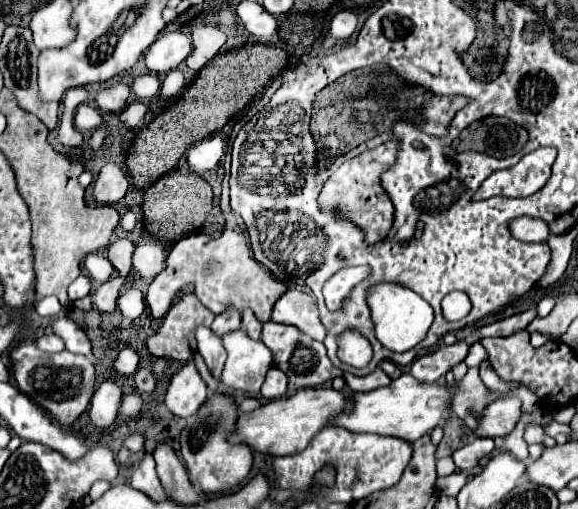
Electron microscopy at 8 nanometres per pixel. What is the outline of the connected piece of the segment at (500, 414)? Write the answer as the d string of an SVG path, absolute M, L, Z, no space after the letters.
M519 398L493 400L485 408L485 412L479 420L477 436L489 436L489 438L505 436L515 428L521 414L523 414L523 410L521 410L521 400Z

